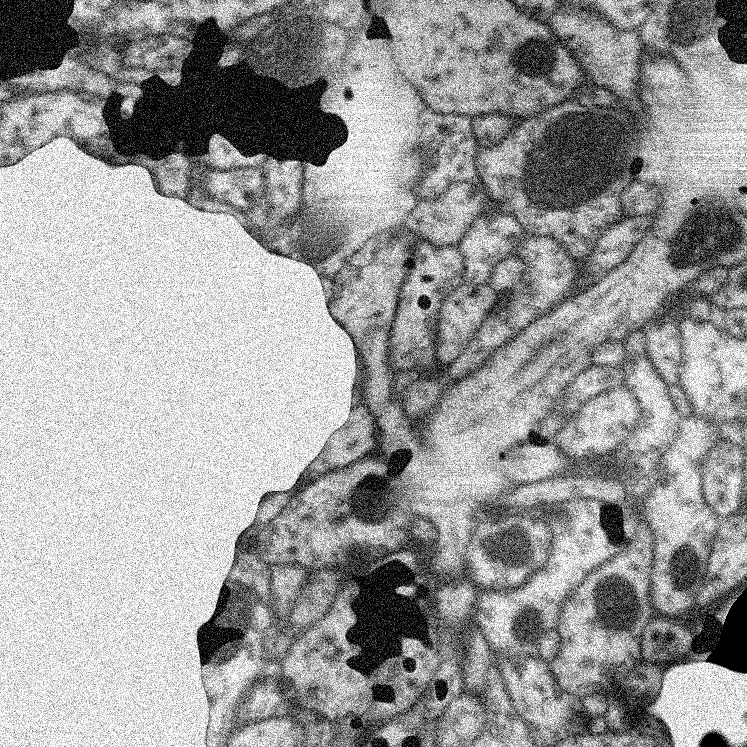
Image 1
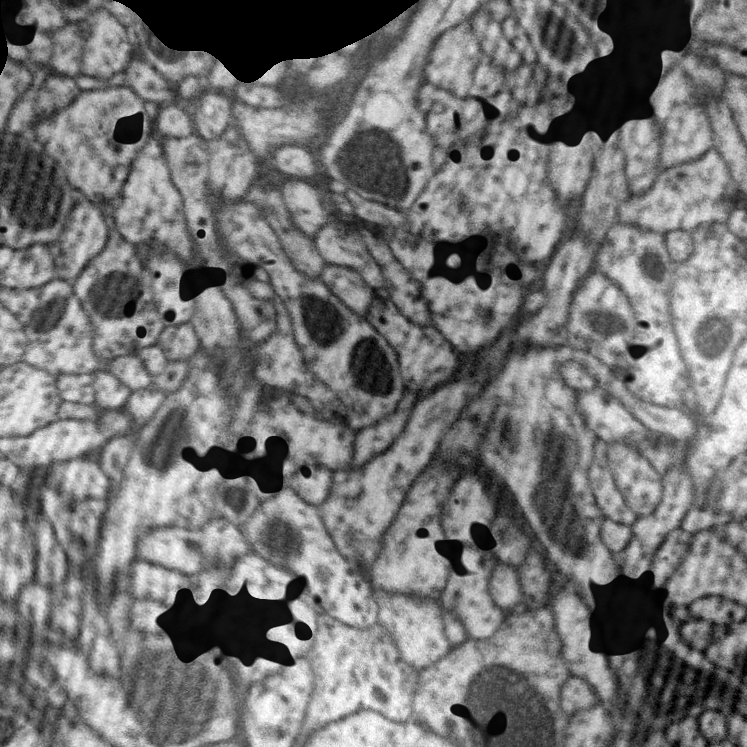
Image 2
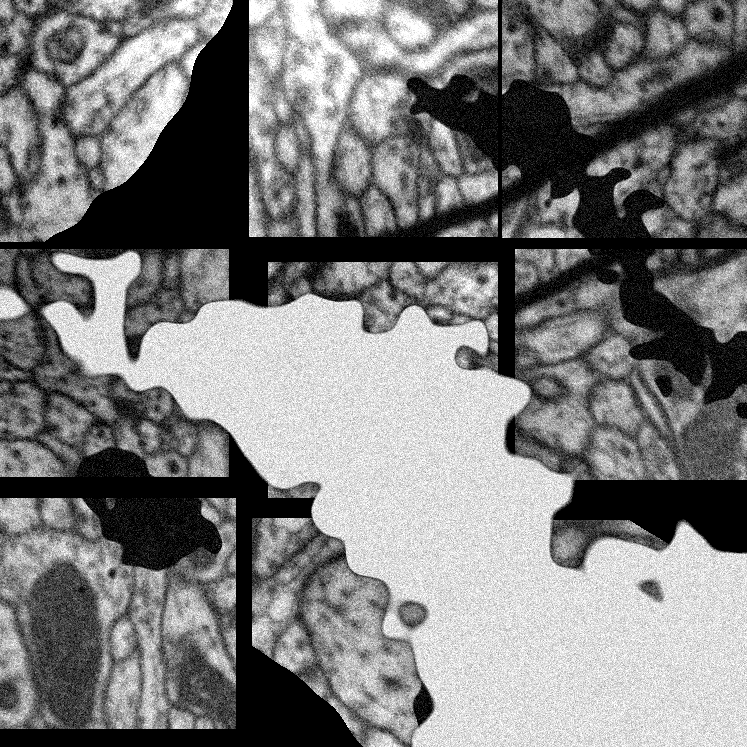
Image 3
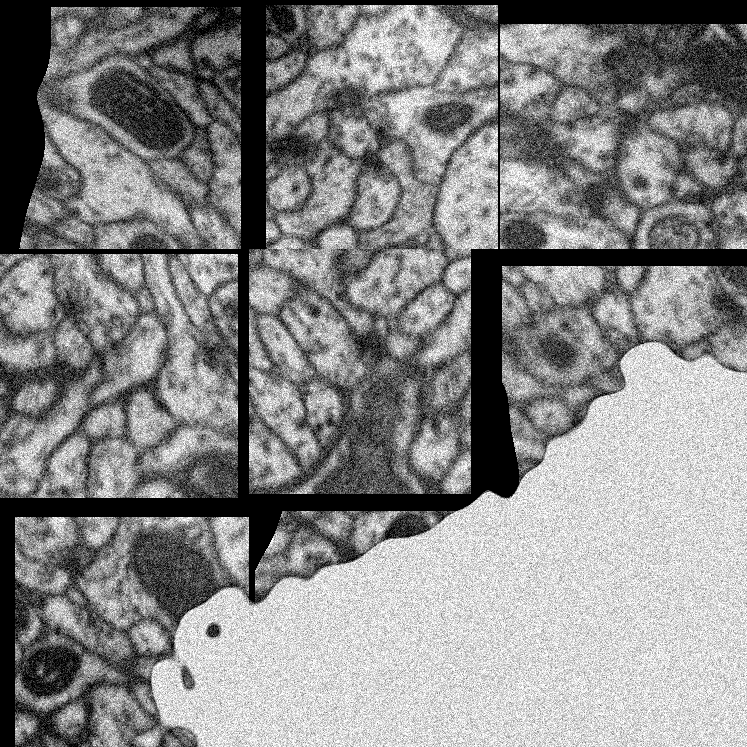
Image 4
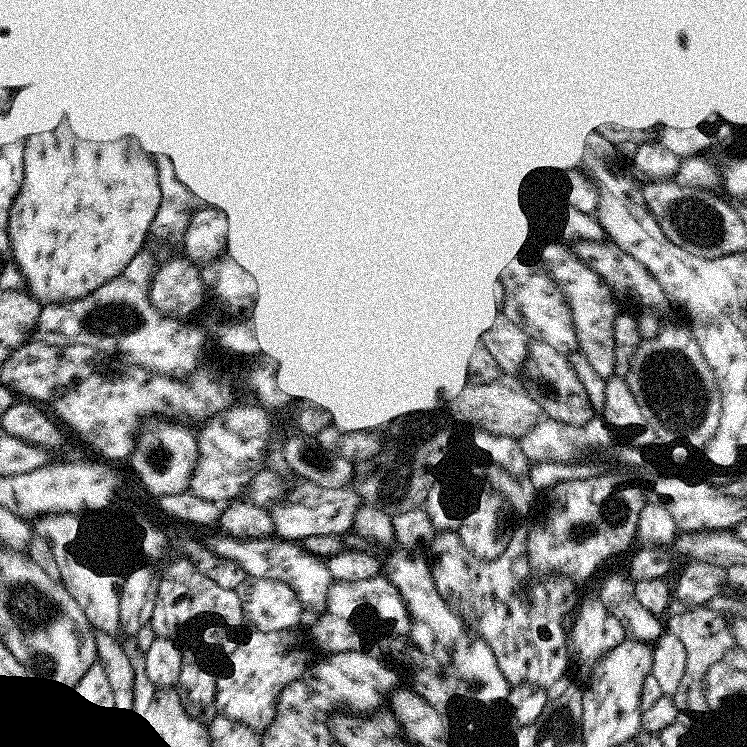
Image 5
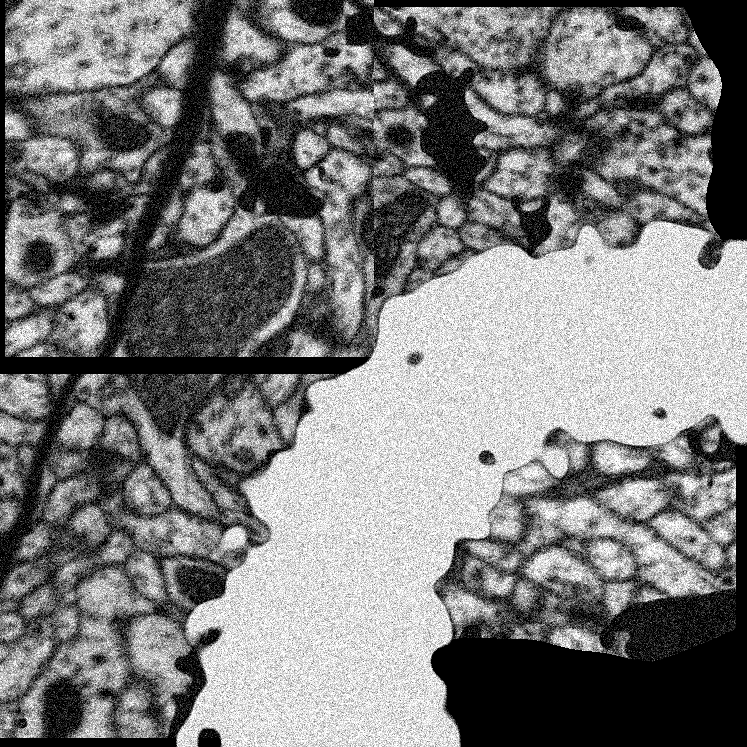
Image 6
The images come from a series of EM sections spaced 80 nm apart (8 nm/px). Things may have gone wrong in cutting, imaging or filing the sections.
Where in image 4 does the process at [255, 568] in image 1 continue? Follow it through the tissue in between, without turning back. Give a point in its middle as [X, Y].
[183, 88]

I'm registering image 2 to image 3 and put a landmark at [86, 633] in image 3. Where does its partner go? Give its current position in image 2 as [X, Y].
[525, 709]

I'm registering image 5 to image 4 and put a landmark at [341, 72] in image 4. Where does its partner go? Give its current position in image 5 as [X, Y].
[236, 391]

